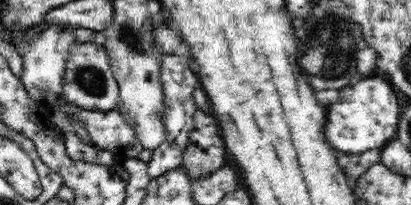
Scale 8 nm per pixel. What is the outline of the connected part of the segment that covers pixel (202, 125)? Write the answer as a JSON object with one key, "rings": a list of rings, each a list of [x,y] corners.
{"rings":[[[198,108],[187,147],[183,151],[182,166],[185,172],[193,179],[210,176],[216,169],[225,166],[225,148],[220,127],[213,115],[205,114]]]}

